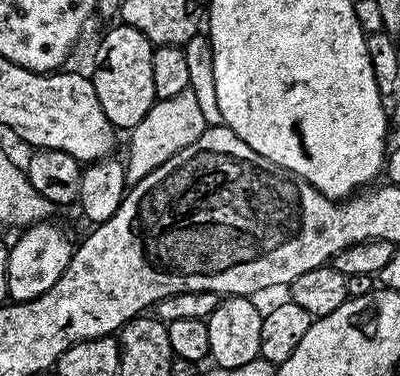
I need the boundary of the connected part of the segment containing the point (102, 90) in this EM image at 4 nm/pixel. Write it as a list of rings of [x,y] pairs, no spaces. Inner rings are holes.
[[[118,23],[116,27],[102,38],[97,48],[97,65],[91,71],[91,79],[99,106],[103,106],[103,114],[107,114],[114,129],[132,130],[157,100],[155,82],[151,79],[151,58],[155,46],[129,24]]]

